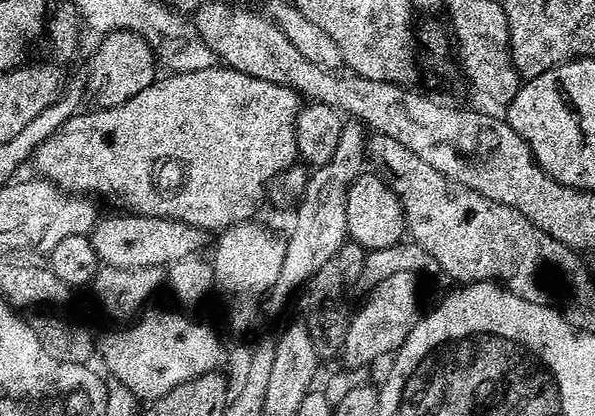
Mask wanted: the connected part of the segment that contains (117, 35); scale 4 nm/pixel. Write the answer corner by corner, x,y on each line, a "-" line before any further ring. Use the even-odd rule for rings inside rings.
113,30
100,39
97,51
87,68
88,97
94,98
96,105
101,108
122,106
131,96
139,96
143,88
147,88
155,81
159,70
159,63
154,57
149,41
134,30
-
154,73
154,74
153,74

